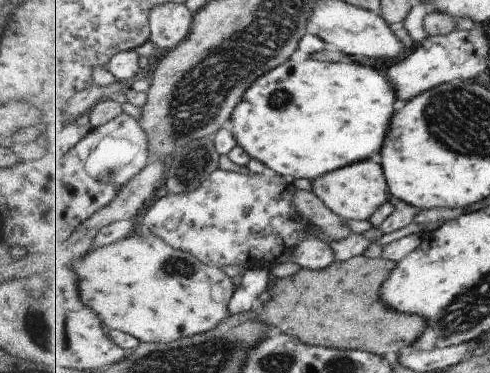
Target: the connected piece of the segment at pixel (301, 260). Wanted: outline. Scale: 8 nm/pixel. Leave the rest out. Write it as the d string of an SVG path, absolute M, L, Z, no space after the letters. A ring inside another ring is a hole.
M319 238L301 240L293 248L293 263L305 269L319 271L329 268L335 262L335 250L329 242Z

